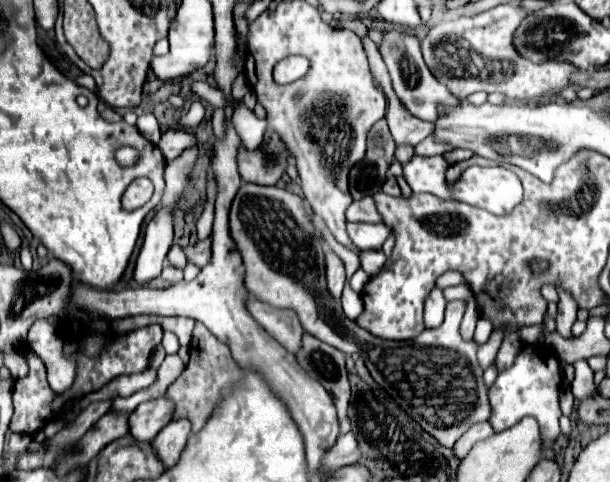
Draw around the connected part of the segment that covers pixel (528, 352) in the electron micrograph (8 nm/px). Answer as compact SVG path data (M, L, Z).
M532 344L522 346L514 358L514 364L502 370L490 388L490 404L492 404L490 424L494 424L492 428L496 428L496 432L502 432L514 426L516 422L520 422L524 416L534 416L542 430L542 442L548 448L560 434L560 426L558 426L558 418L562 414L558 404L560 382L562 376L556 358L554 358L554 366L550 366L546 362L546 352L542 348Z

